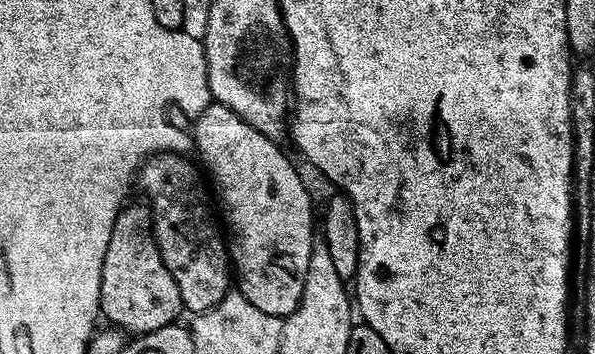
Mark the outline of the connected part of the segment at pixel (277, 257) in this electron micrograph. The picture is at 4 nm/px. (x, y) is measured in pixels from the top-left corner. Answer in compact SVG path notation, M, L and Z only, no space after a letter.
M211 101L210 106L208 108L204 108L204 112L200 112L200 116L196 119L193 119L192 126L194 126L194 130L192 129L192 146L193 149L196 151L198 150L198 154L200 157L202 157L201 165L204 167L206 165L205 173L208 175L210 173L210 178L212 181L214 181L214 190L216 193L218 193L218 202L220 205L222 205L222 214L221 217L224 219L224 226L225 229L228 231L228 249L230 251L230 261L232 263L232 270L233 273L236 275L236 286L237 289L244 295L245 298L248 300L252 300L252 304L256 304L256 308L260 308L260 312L264 312L268 316L276 316L277 318L285 320L286 317L288 317L292 312L296 312L296 308L300 304L300 296L304 292L304 278L308 276L308 260L312 256L312 248L314 247L314 243L316 241L316 210L314 214L314 206L312 203L310 203L310 194L308 191L306 191L306 186L304 183L302 183L302 178L300 175L298 175L298 170L296 167L293 166L292 163L289 162L288 159L286 159L286 154L284 151L281 150L280 147L278 147L279 143L275 141L273 138L269 138L268 136L264 136L264 132L256 132L256 128L252 128L252 124L248 124L244 120L240 120L240 116L236 116L236 112L232 112L232 108L228 108L227 106L221 106L216 101Z

